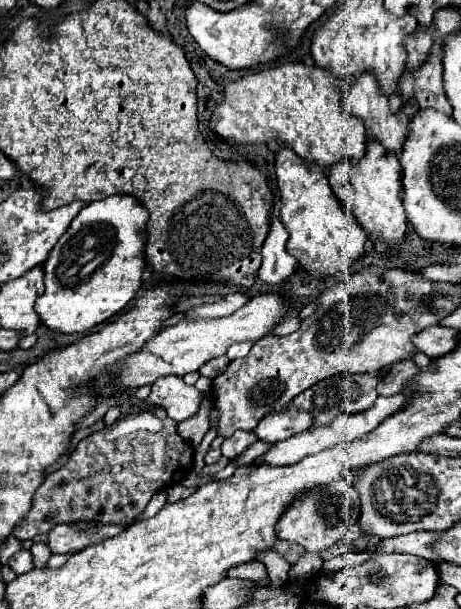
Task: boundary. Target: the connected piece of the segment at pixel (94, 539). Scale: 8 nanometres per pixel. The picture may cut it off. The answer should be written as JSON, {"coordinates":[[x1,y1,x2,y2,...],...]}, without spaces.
{"coordinates":[[58,524,48,534,48,544,50,544,52,552,70,554,70,552,78,552,82,548,100,544,112,536,118,536,123,530,124,526,116,526,116,524,94,524,94,526,88,526,86,530,70,528,68,524]]}

